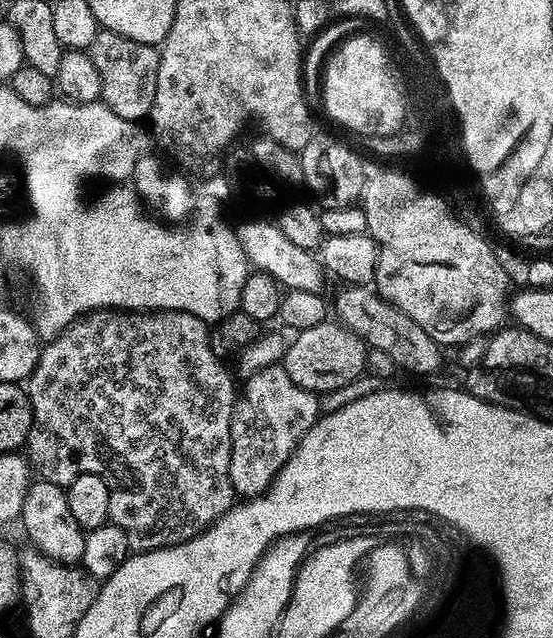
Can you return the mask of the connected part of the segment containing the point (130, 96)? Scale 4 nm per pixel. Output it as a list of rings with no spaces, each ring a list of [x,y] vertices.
[[[98,29],[95,40],[88,48],[88,54],[91,60],[95,60],[99,80],[103,80],[100,101],[111,108],[115,116],[123,116],[128,122],[148,119],[149,109],[155,100],[155,84],[159,80],[160,49],[127,40],[127,36],[119,36],[110,30]]]

